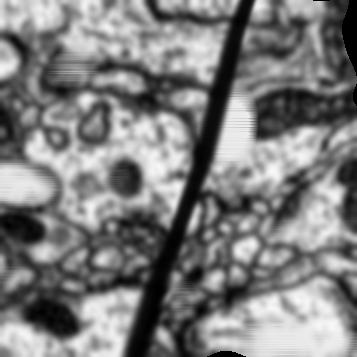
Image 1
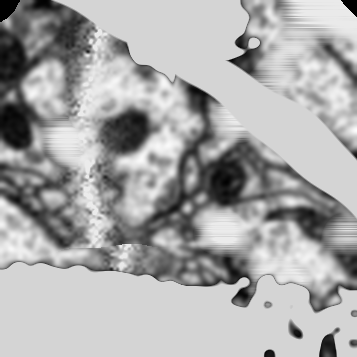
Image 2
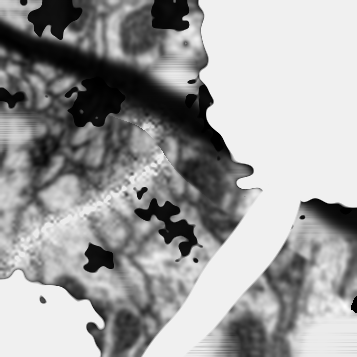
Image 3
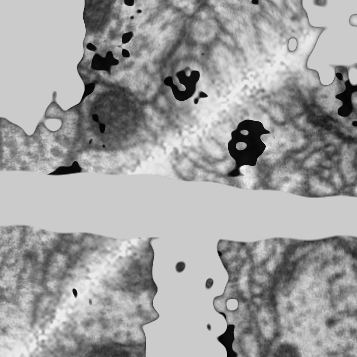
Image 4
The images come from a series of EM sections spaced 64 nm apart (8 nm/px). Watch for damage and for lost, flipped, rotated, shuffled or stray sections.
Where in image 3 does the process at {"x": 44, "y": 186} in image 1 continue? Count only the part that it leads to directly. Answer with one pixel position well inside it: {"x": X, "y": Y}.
{"x": 192, "y": 33}

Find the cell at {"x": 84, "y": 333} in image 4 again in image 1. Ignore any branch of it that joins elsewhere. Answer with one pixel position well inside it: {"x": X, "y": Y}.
{"x": 144, "y": 174}

